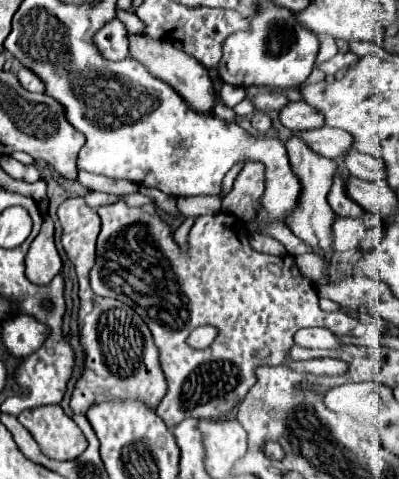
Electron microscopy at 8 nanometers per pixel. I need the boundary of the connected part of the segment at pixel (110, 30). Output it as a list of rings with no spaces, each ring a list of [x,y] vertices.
[[[113,19],[107,23],[95,37],[95,45],[99,47],[101,55],[109,61],[121,61],[129,55],[129,41],[127,41],[127,31],[125,25],[119,19]]]

